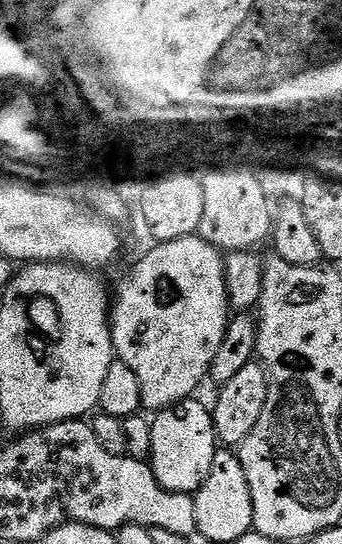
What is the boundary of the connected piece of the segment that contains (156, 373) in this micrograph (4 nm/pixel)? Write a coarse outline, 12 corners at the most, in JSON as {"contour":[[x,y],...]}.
{"contour":[[195,234],[113,293],[142,408],[191,399],[232,319],[226,262]]}

